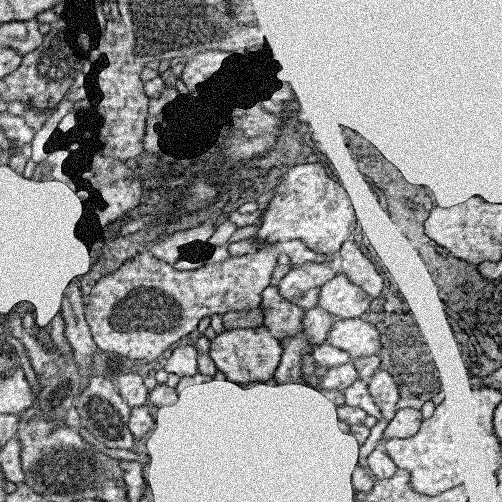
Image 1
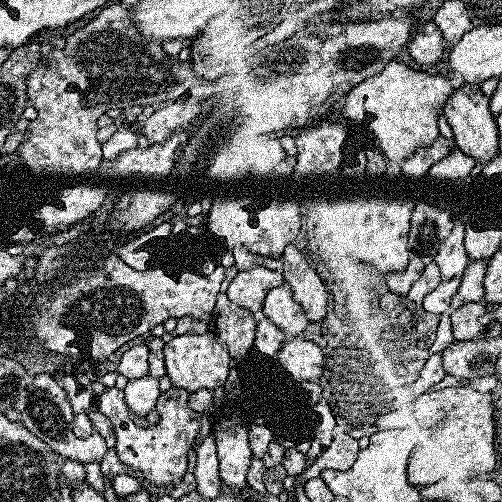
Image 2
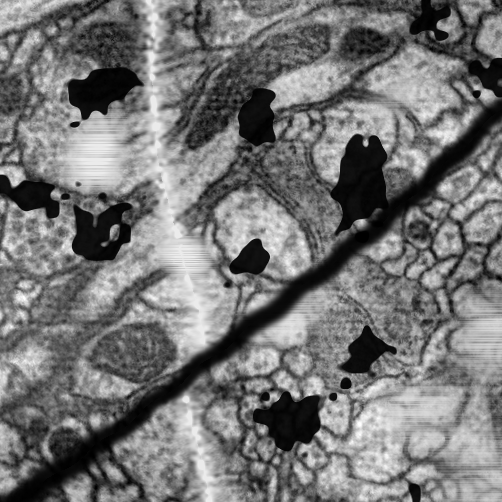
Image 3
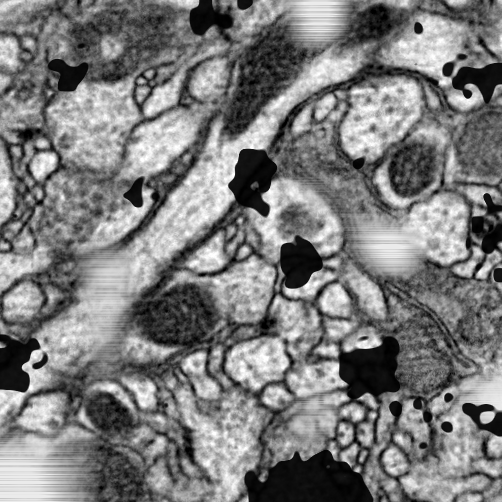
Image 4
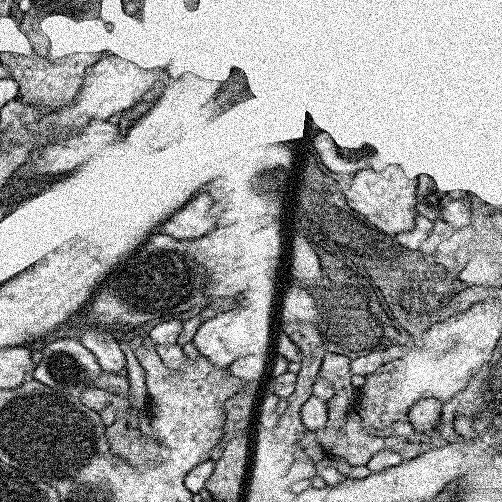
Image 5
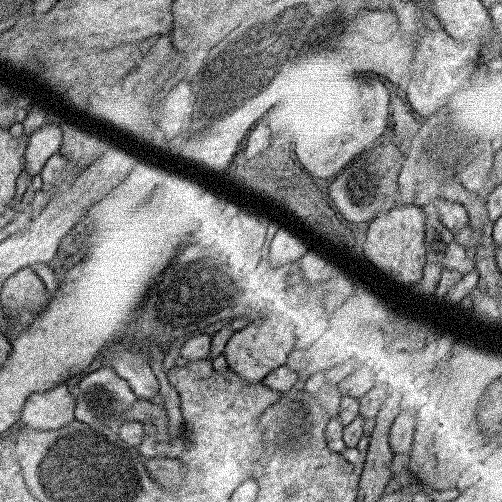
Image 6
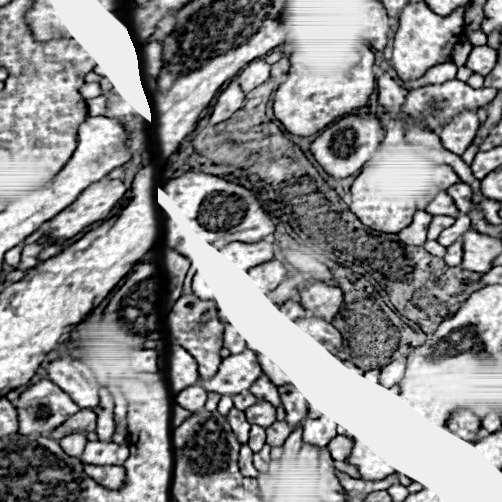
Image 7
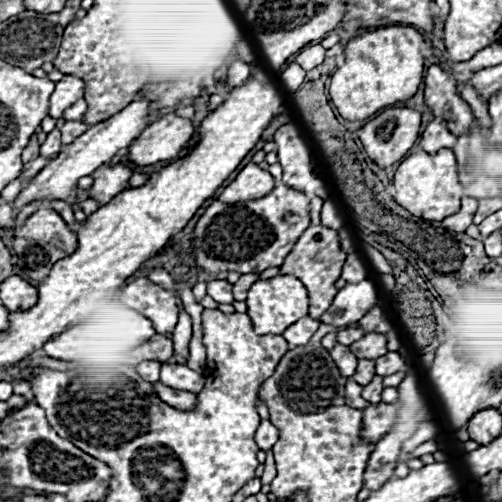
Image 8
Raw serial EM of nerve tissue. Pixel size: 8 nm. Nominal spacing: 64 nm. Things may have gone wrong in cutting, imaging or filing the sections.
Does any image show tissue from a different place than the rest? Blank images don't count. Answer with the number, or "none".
none

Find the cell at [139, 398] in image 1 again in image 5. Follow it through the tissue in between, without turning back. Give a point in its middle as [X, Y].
[103, 347]

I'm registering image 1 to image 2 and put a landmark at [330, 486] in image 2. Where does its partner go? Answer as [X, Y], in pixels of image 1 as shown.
[394, 457]

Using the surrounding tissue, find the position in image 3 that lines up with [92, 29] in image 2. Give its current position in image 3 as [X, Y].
[102, 18]

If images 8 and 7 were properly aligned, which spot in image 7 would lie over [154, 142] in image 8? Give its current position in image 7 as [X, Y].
[84, 208]

